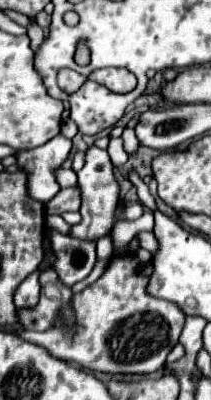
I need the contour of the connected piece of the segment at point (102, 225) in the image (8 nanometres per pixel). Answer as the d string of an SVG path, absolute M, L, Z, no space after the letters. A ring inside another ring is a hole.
M90 146L86 150L84 168L78 172L78 184L82 188L82 208L80 208L82 222L74 224L74 226L68 226L60 216L46 216L46 227L58 230L62 234L70 234L72 238L96 242L96 240L110 234L110 230L114 226L114 220L116 220L114 212L116 212L116 206L118 206L118 182L114 178L112 162L110 162L110 156L108 156L106 150L102 150L98 146Z

